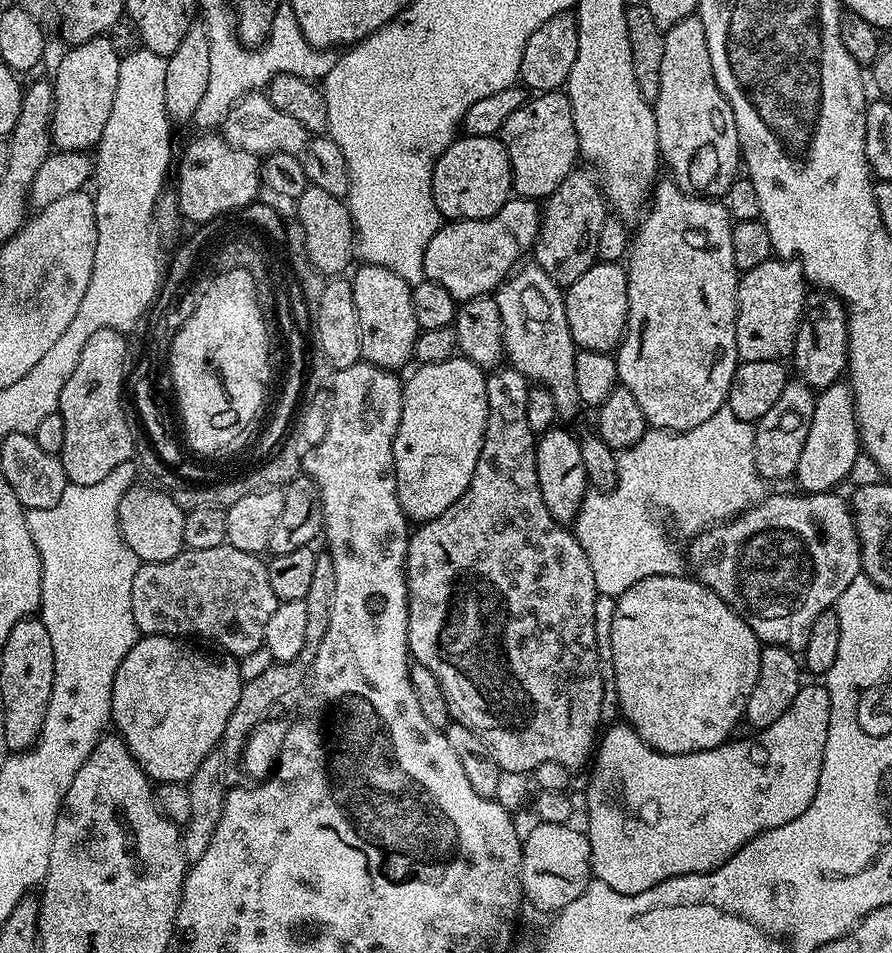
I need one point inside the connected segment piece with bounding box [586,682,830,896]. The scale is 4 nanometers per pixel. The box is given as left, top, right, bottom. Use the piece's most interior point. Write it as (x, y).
(652, 816)

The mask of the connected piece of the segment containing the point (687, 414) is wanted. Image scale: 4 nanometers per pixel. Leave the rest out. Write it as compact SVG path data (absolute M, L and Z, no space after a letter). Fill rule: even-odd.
M661 179L657 183L643 213L644 221L640 229L635 229L630 240L630 251L626 257L626 271L628 274L628 321L624 327L624 338L615 349L616 365L620 375L619 383L626 390L634 394L638 406L642 406L642 414L647 418L653 429L665 432L685 432L694 426L702 426L710 414L725 407L730 390L730 382L736 373L736 365L740 355L736 349L736 286L738 283L738 269L734 262L734 242L732 241L733 218L728 212L727 203L716 198L698 196L685 192L675 179Z

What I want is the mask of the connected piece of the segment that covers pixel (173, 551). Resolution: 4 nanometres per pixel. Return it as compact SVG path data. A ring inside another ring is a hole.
M140 487L129 488L124 496L124 501L120 504L120 513L118 514L120 533L126 542L126 546L130 546L130 550L134 550L134 554L141 562L145 564L170 562L172 558L185 549L185 509L178 506L175 495L169 494L159 487Z

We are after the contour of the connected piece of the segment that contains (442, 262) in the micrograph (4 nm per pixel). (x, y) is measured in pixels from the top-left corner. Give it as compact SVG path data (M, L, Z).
M510 198L490 218L441 223L434 238L430 238L430 246L426 246L424 278L446 286L457 302L495 293L525 259L523 256L533 251L541 215L542 208L537 201Z

